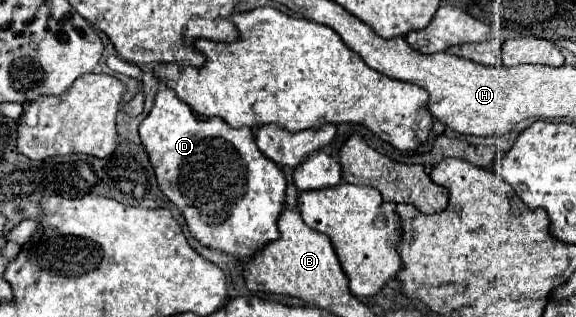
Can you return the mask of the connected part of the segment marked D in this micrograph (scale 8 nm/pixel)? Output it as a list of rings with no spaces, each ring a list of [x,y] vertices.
[[[159,88],[151,112],[139,124],[139,136],[149,152],[161,192],[181,210],[193,238],[201,244],[229,252],[239,260],[247,260],[261,248],[261,244],[265,246],[279,238],[277,218],[285,200],[285,176],[273,160],[267,160],[259,152],[251,128],[243,126],[235,130],[219,118],[201,122],[193,110],[175,96],[175,92]]]

